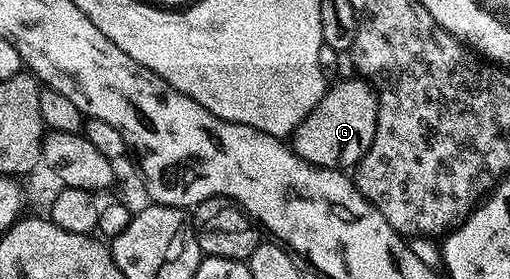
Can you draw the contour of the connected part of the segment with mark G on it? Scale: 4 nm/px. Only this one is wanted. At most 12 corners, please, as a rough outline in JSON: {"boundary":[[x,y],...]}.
{"boundary":[[333,82],[290,136],[315,167],[355,168],[376,128],[376,94]]}

